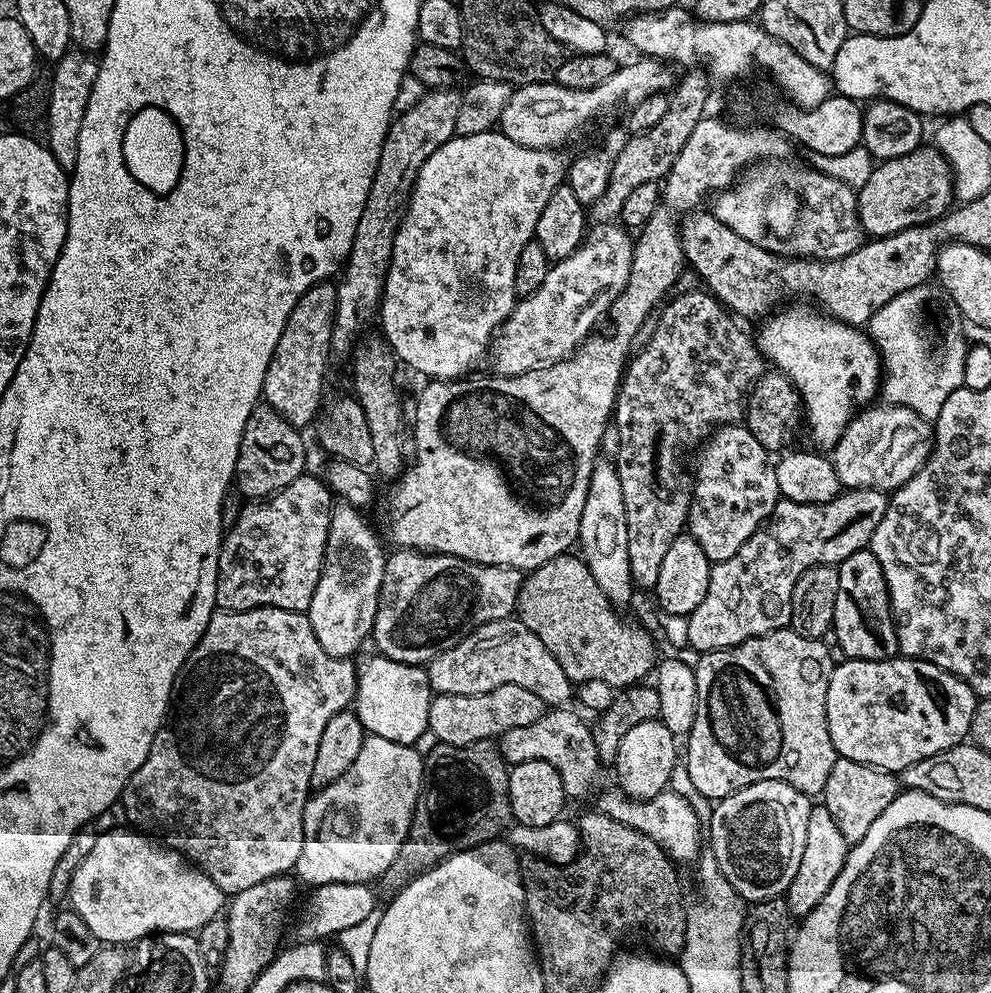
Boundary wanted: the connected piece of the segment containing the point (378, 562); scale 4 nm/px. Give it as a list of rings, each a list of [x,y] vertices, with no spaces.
[[[345,502],[333,505],[327,530],[323,570],[306,613],[314,636],[331,657],[351,657],[371,635],[378,594],[387,560],[386,552],[359,509]]]

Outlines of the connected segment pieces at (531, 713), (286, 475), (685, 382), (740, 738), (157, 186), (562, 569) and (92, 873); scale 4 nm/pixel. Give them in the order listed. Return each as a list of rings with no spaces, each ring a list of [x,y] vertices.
[[[498,686],[486,694],[436,694],[428,707],[428,730],[437,735],[439,743],[466,746],[498,738],[514,726],[530,726],[545,714],[546,706],[538,694],[522,686]]]
[[[266,402],[257,404],[242,430],[234,477],[235,491],[245,498],[267,498],[290,486],[294,478],[305,475],[304,440],[300,436],[303,436],[301,429],[290,426],[278,410]]]
[[[699,290],[700,292],[684,292],[674,300],[669,299],[663,305],[659,313],[660,325],[652,332],[652,337],[644,344],[644,349],[637,351],[628,362],[624,378],[620,382],[620,393],[616,396],[614,409],[614,431],[618,434],[618,450],[614,453],[614,463],[618,470],[618,480],[622,482],[622,502],[626,502],[626,538],[628,539],[628,557],[630,558],[630,574],[633,585],[640,584],[648,590],[655,589],[658,582],[658,574],[662,571],[662,561],[670,551],[674,538],[678,538],[684,531],[688,522],[688,508],[692,504],[692,493],[689,481],[684,481],[684,451],[687,448],[699,449],[704,441],[712,435],[713,431],[724,424],[734,424],[743,421],[746,393],[750,388],[750,376],[748,380],[748,364],[765,363],[764,355],[756,345],[753,333],[743,332],[736,323],[737,317],[729,312],[711,292]]]
[[[790,627],[778,628],[733,648],[703,653],[697,659],[700,661],[695,661],[698,706],[694,726],[686,737],[686,763],[697,796],[719,802],[754,782],[767,780],[786,782],[800,792],[823,793],[826,778],[830,778],[830,770],[838,758],[826,722],[826,690],[834,659],[824,644],[823,639],[804,638]]]
[[[143,108],[127,124],[126,134],[123,135],[123,158],[126,161],[127,169],[130,170],[130,174],[134,176],[140,185],[146,186],[148,192],[156,195],[167,195],[180,180],[185,160],[184,139],[181,136],[180,128],[160,108]]]
[[[572,555],[556,556],[525,575],[516,603],[518,618],[550,645],[558,666],[562,666],[562,674],[573,685],[591,679],[606,682],[615,690],[639,685],[658,663],[651,634],[616,616],[617,609],[598,590],[594,574],[590,574],[579,555]]]
[[[121,826],[115,828],[112,832],[100,832],[97,835],[94,850],[90,850],[90,854],[86,854],[86,859],[82,861],[82,866],[78,866],[78,870],[74,870],[74,878],[70,882],[67,903],[70,905],[71,911],[79,914],[82,922],[86,922],[86,926],[90,926],[92,933],[105,945],[128,946],[141,940],[144,936],[151,936],[157,932],[187,932],[189,934],[199,932],[202,926],[206,926],[206,922],[217,919],[221,915],[226,904],[226,893],[218,886],[214,886],[214,882],[207,874],[202,869],[197,868],[192,861],[187,860],[181,852],[175,852],[172,848],[165,848],[163,844],[139,830],[129,830],[127,827]]]

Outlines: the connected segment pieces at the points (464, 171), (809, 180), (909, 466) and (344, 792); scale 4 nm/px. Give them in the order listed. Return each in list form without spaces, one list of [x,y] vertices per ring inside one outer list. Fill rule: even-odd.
[[[489,130],[470,134],[469,136],[453,136],[422,165],[418,170],[418,178],[412,187],[412,197],[408,200],[408,209],[404,211],[402,222],[394,234],[394,246],[392,257],[388,263],[388,273],[384,279],[384,292],[380,295],[380,310],[378,313],[378,325],[384,331],[383,339],[388,348],[401,365],[409,364],[416,372],[428,376],[432,380],[459,380],[467,377],[468,372],[480,359],[485,359],[490,345],[506,317],[516,308],[516,287],[514,286],[514,269],[518,266],[518,254],[522,254],[522,246],[526,246],[536,234],[538,226],[538,214],[550,202],[550,194],[565,183],[566,160],[560,157],[559,151],[550,148],[527,148],[518,146],[518,142],[510,142],[506,134],[499,130]]]
[[[788,158],[762,160],[745,168],[732,187],[723,189],[713,199],[717,200],[710,205],[712,215],[718,218],[718,222],[730,226],[734,234],[746,238],[746,242],[754,242],[754,246],[762,246],[762,250],[770,250],[779,256],[837,260],[846,258],[846,254],[854,254],[854,250],[858,250],[866,242],[866,233],[858,218],[857,189],[838,178],[828,177],[818,169],[803,163],[791,164],[790,161]]]
[[[889,403],[884,408],[872,407],[876,406],[865,407],[853,415],[842,438],[831,449],[830,459],[845,489],[877,488],[891,494],[910,482],[928,460],[934,447],[934,428],[909,408]]]
[[[369,735],[364,741],[354,766],[325,788],[319,789],[304,808],[304,841],[294,872],[301,885],[315,886],[330,882],[368,884],[375,881],[398,858],[416,809],[420,783],[424,777],[424,762],[411,744],[390,742],[390,738]]]

